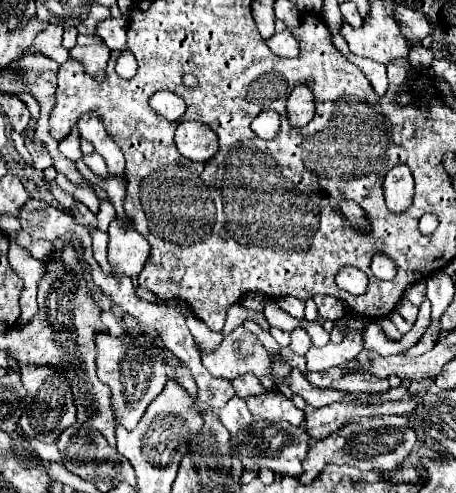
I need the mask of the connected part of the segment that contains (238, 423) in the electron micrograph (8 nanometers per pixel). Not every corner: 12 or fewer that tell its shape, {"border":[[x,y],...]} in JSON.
{"border":[[232,396],[220,410],[230,436],[254,422],[246,400]]}

